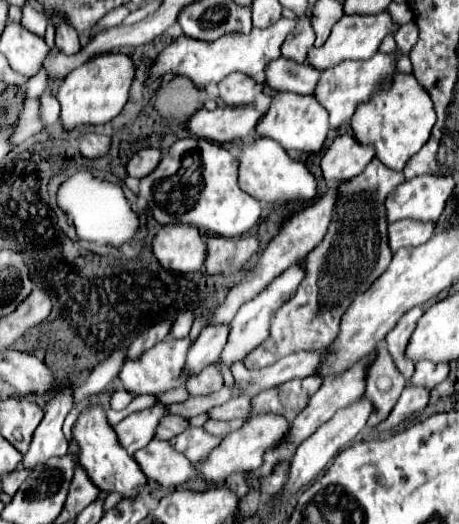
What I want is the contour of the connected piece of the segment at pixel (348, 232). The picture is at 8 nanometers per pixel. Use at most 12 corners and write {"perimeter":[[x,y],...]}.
{"perimeter":[[373,158],[341,186],[307,276],[243,360],[325,350],[391,262],[385,198],[405,178]]}

